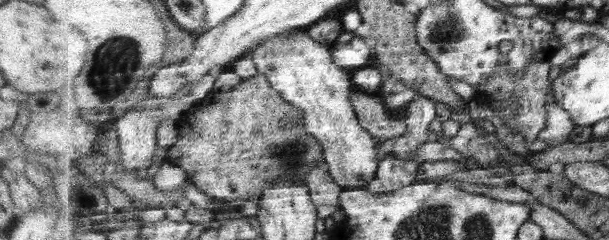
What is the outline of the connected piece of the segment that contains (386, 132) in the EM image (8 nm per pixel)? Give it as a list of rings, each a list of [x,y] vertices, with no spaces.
[[[353,89],[350,93],[350,100],[354,104],[355,111],[358,112],[360,123],[367,132],[371,133],[371,136],[384,142],[407,135],[409,129],[406,122],[391,117],[383,98]]]

